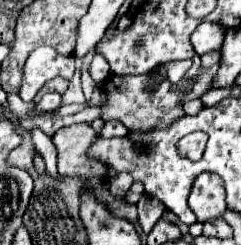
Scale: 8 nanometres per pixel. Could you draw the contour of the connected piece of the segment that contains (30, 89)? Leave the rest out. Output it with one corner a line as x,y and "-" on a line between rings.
38,47
26,59
26,75
22,79
18,95
22,101
32,101
48,79
54,77
72,79
72,75
74,75
72,55
60,55
50,47

